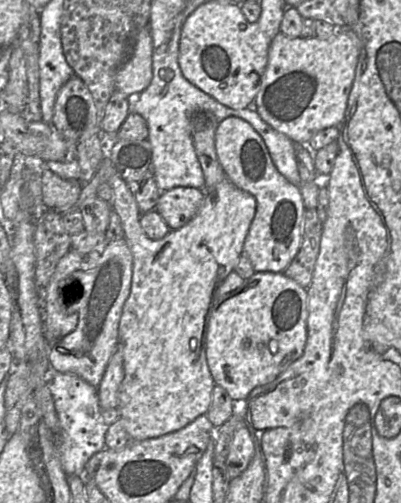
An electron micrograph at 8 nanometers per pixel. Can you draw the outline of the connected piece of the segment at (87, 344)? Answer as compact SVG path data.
M125 239L106 243L95 268L75 271L60 281L58 304L66 314L78 313L76 329L52 348L49 361L62 373L79 376L98 388L105 369L119 343L119 322L130 294L133 257Z

